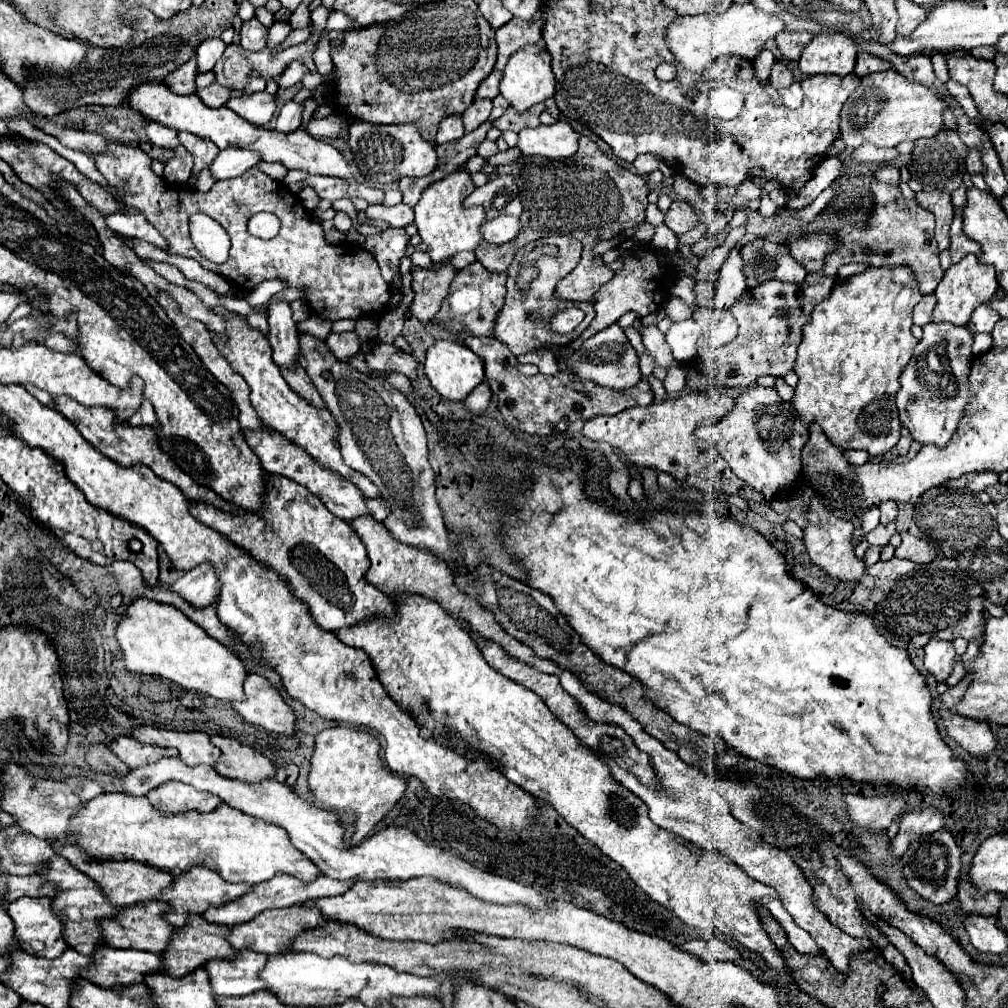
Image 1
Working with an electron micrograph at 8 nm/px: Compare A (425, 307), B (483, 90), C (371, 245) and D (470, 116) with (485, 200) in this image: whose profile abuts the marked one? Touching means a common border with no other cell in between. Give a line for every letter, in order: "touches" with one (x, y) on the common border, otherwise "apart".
A: apart
B: apart
C: apart
D: apart

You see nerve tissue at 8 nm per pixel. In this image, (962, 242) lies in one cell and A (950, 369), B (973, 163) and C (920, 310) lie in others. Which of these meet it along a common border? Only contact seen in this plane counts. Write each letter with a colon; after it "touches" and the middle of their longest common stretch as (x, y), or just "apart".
A: apart
B: apart
C: apart

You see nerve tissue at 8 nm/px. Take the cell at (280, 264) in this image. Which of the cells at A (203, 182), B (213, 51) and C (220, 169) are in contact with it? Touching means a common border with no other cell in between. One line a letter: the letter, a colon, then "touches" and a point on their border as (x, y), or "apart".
A: touches (207, 190)
B: apart
C: touches (237, 176)

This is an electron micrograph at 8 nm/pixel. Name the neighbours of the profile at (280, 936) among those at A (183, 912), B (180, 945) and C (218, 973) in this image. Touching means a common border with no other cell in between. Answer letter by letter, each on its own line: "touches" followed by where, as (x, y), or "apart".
A: apart
B: touches (229, 942)
C: touches (252, 949)

